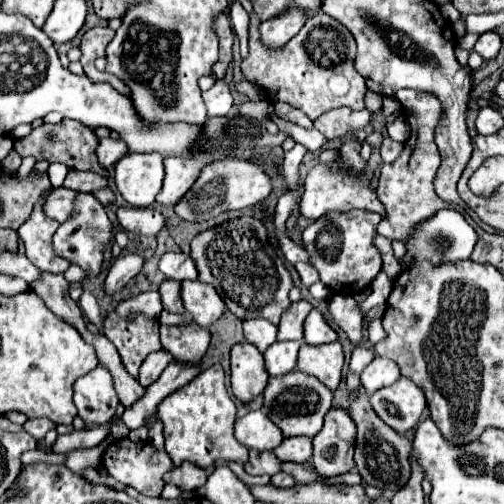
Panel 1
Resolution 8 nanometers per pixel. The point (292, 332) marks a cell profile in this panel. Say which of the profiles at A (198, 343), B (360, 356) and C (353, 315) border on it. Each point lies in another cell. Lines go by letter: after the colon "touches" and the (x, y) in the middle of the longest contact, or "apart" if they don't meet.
A: apart
B: apart
C: apart

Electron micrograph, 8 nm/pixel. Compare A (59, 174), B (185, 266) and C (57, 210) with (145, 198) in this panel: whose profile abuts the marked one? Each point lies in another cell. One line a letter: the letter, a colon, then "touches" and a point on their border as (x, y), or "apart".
A: apart
B: apart
C: apart

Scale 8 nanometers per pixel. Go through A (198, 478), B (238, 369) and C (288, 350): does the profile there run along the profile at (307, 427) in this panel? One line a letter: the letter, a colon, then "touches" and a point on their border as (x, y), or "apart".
A: apart
B: touches (265, 385)
C: touches (283, 374)

